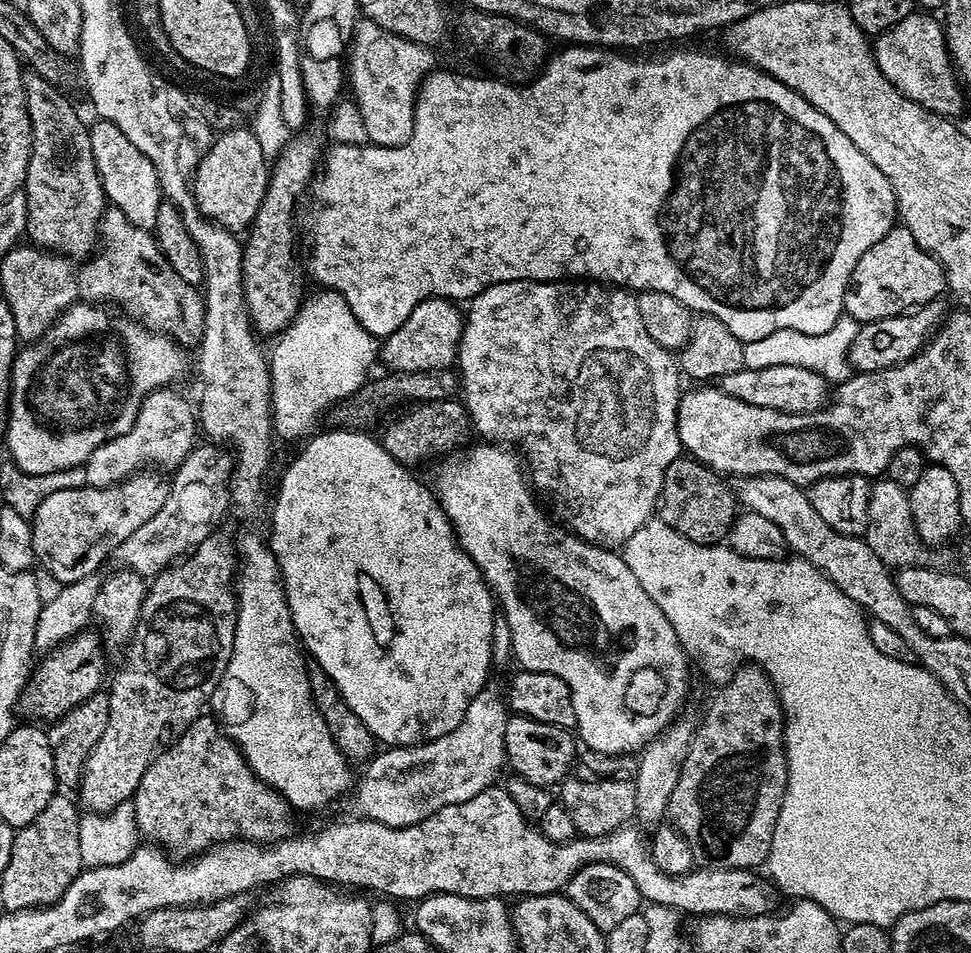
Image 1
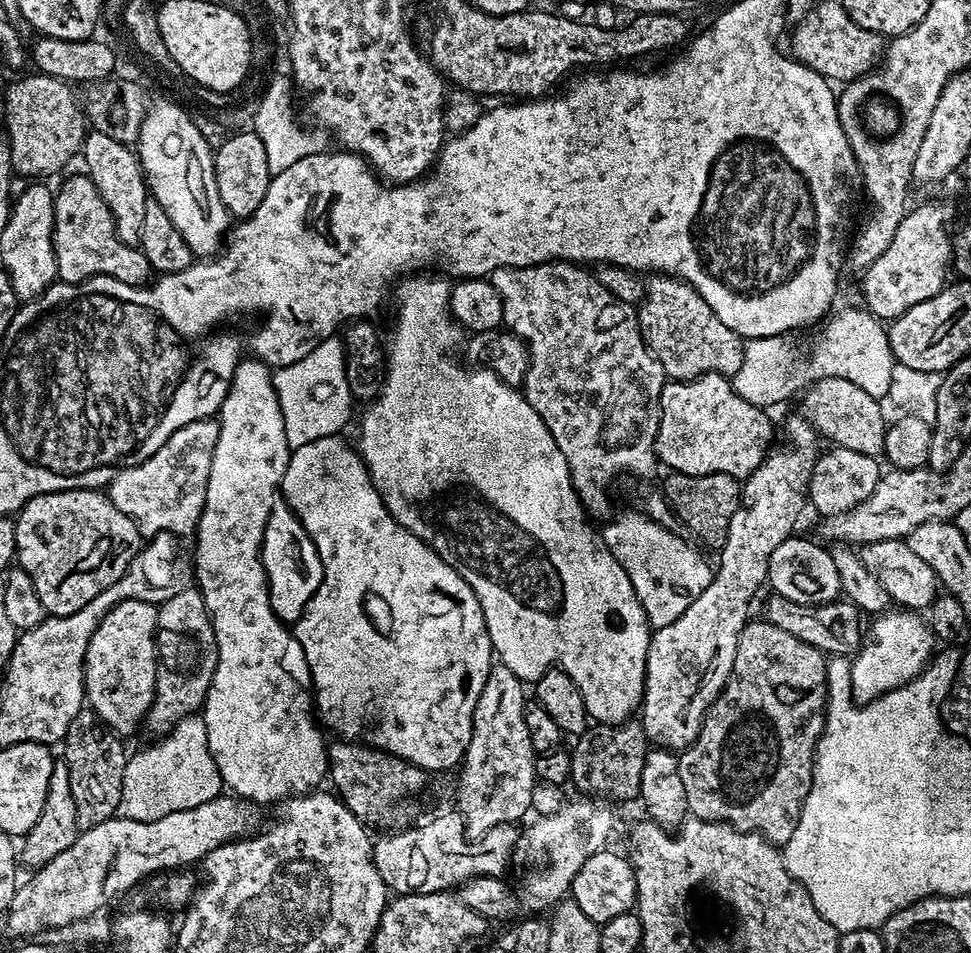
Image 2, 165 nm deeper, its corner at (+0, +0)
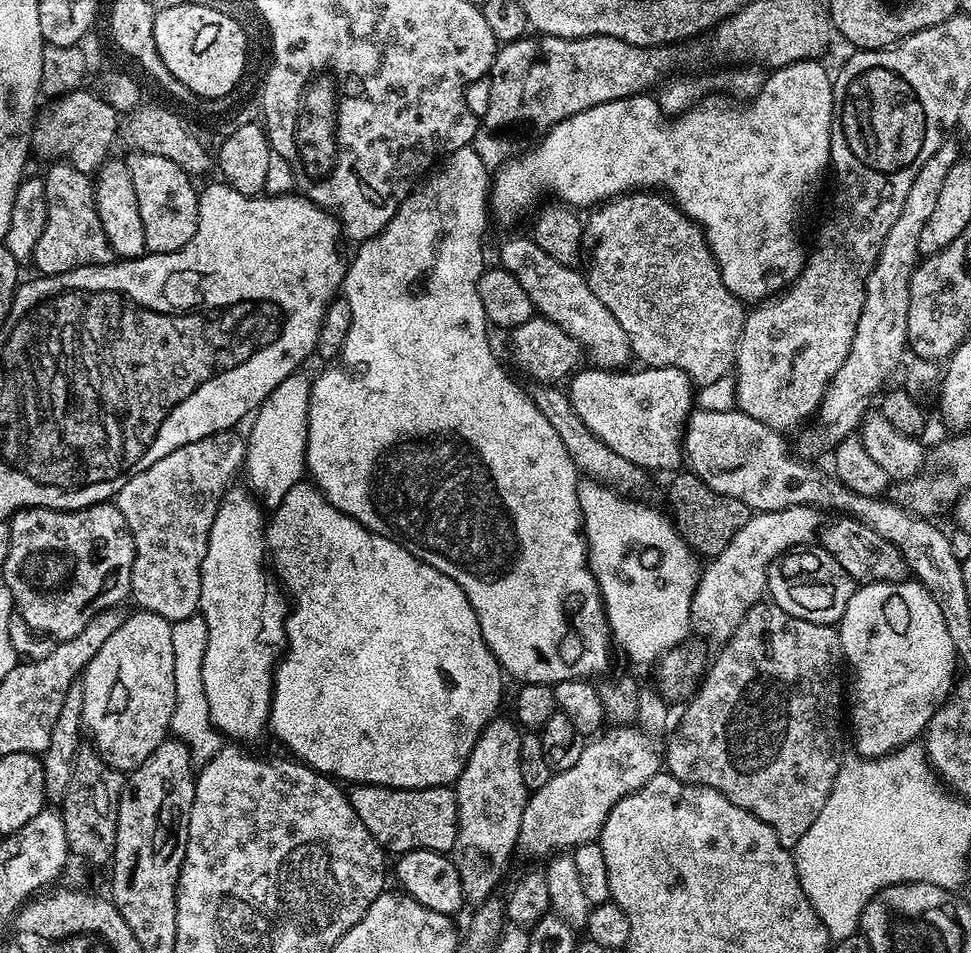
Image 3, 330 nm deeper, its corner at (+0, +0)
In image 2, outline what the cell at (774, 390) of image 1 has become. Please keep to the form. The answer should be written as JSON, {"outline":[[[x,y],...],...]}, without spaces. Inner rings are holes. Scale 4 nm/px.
{"outline":[[[830,376],[813,380],[803,389],[804,401],[799,411],[809,420],[821,437],[824,436],[835,447],[846,450],[858,450],[858,454],[879,457],[884,450],[884,430],[886,419],[881,401],[870,398],[862,386],[854,386],[841,376]]]}

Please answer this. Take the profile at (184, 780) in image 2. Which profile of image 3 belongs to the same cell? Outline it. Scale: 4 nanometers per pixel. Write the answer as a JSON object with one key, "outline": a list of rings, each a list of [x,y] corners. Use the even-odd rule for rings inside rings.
{"outline":[[[199,614],[175,621],[170,630],[170,643],[174,646],[174,698],[176,699],[170,732],[173,737],[187,744],[188,753],[200,766],[215,758],[222,747],[222,736],[212,724],[210,706],[206,702],[206,690],[202,686],[202,662],[206,654],[207,637],[206,622]]]}

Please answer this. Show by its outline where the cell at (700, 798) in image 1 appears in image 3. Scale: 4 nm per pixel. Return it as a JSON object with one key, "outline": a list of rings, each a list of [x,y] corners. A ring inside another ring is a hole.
{"outline":[[[761,602],[747,612],[742,618],[740,625],[734,630],[734,634],[725,640],[720,652],[716,656],[716,661],[711,661],[710,667],[703,673],[694,695],[687,701],[688,709],[684,712],[684,717],[680,720],[680,725],[672,732],[672,737],[668,740],[668,753],[665,751],[662,756],[663,763],[667,771],[678,778],[684,784],[701,784],[707,788],[718,790],[734,806],[742,806],[754,818],[766,822],[774,834],[778,834],[778,842],[789,850],[795,849],[796,843],[814,826],[814,818],[826,806],[828,796],[832,792],[832,787],[836,781],[836,776],[840,773],[842,755],[840,756],[840,695],[844,692],[844,680],[840,677],[840,664],[845,663],[844,651],[840,645],[840,633],[831,624],[815,624],[806,622],[802,618],[794,618],[794,614],[786,614],[778,605],[771,602]]]}

